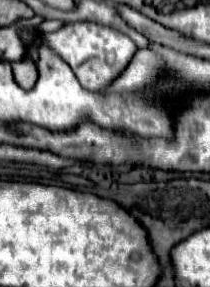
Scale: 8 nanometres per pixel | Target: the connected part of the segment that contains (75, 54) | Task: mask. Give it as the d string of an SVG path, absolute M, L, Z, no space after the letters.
M92 22L66 24L60 30L46 34L46 40L48 40L50 48L66 64L70 64L78 82L82 86L86 86L86 90L90 90L90 92L102 92L128 66L130 58L138 50L136 44L128 36L124 36L124 34L112 30L112 28L92 24Z

